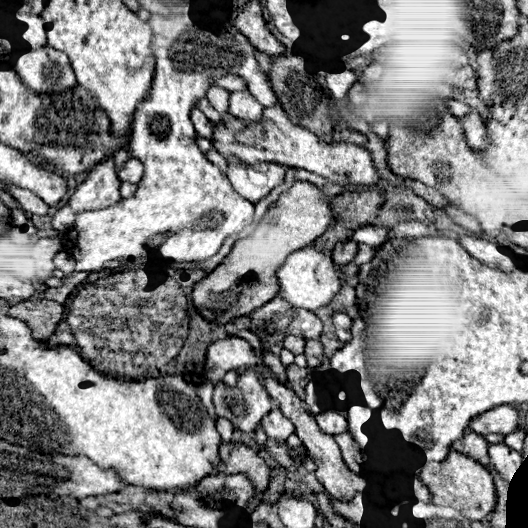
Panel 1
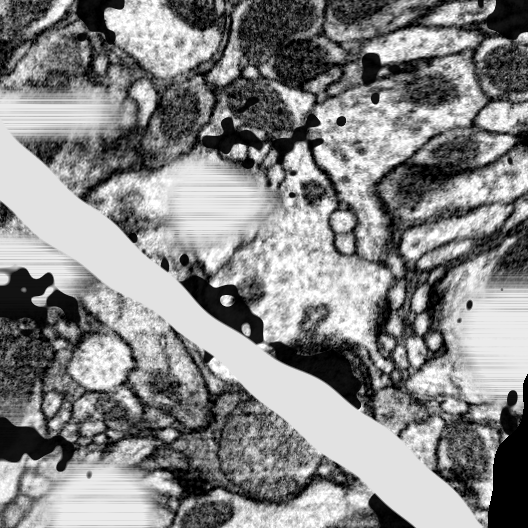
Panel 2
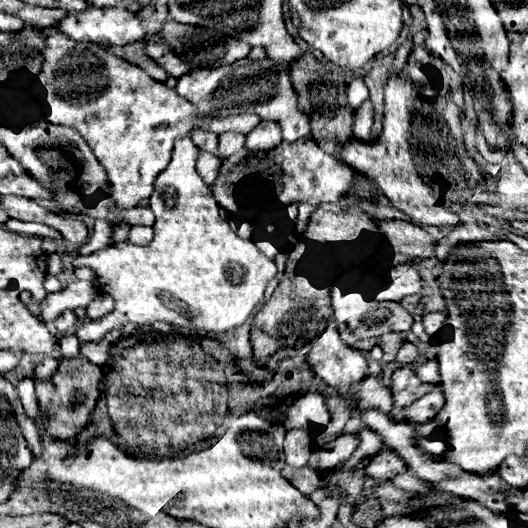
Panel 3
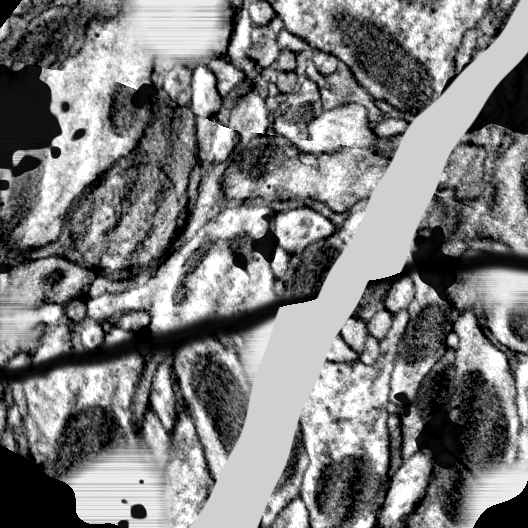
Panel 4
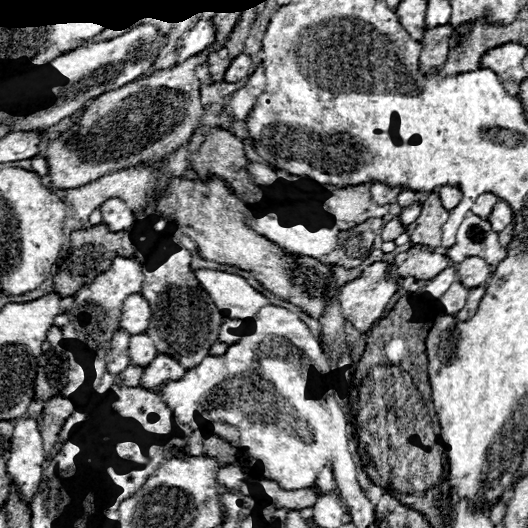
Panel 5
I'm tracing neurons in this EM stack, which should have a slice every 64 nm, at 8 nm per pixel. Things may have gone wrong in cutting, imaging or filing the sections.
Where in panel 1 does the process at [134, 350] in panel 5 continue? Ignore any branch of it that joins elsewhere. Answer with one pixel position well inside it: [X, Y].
[218, 99]

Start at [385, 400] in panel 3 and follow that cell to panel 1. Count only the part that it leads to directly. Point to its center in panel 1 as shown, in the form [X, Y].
[232, 353]

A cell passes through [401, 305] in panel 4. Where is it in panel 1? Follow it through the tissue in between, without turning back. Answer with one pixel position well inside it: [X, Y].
[244, 106]

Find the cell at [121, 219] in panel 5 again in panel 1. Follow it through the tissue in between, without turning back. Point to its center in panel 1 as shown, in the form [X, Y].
[357, 95]

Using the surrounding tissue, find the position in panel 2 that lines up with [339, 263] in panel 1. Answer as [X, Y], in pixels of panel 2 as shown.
[78, 347]

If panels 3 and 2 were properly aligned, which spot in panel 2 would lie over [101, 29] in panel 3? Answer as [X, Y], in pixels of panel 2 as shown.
[408, 46]

